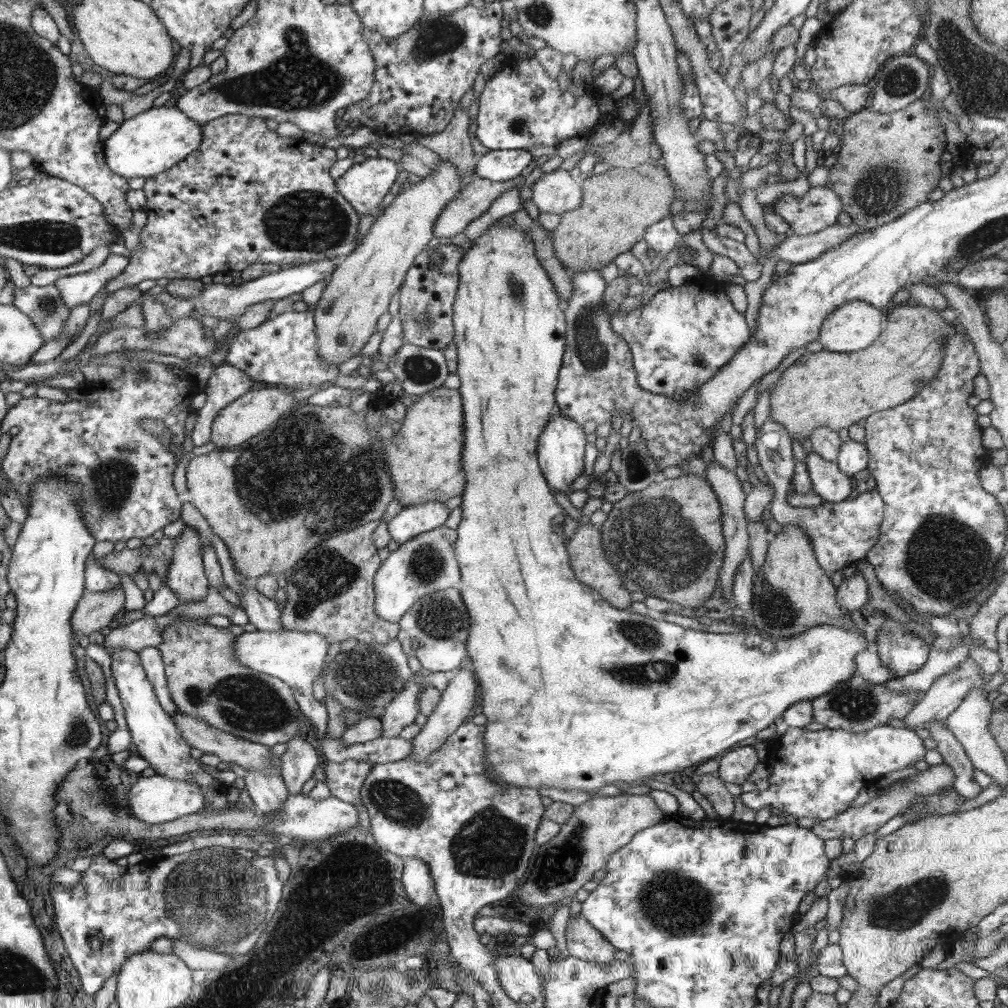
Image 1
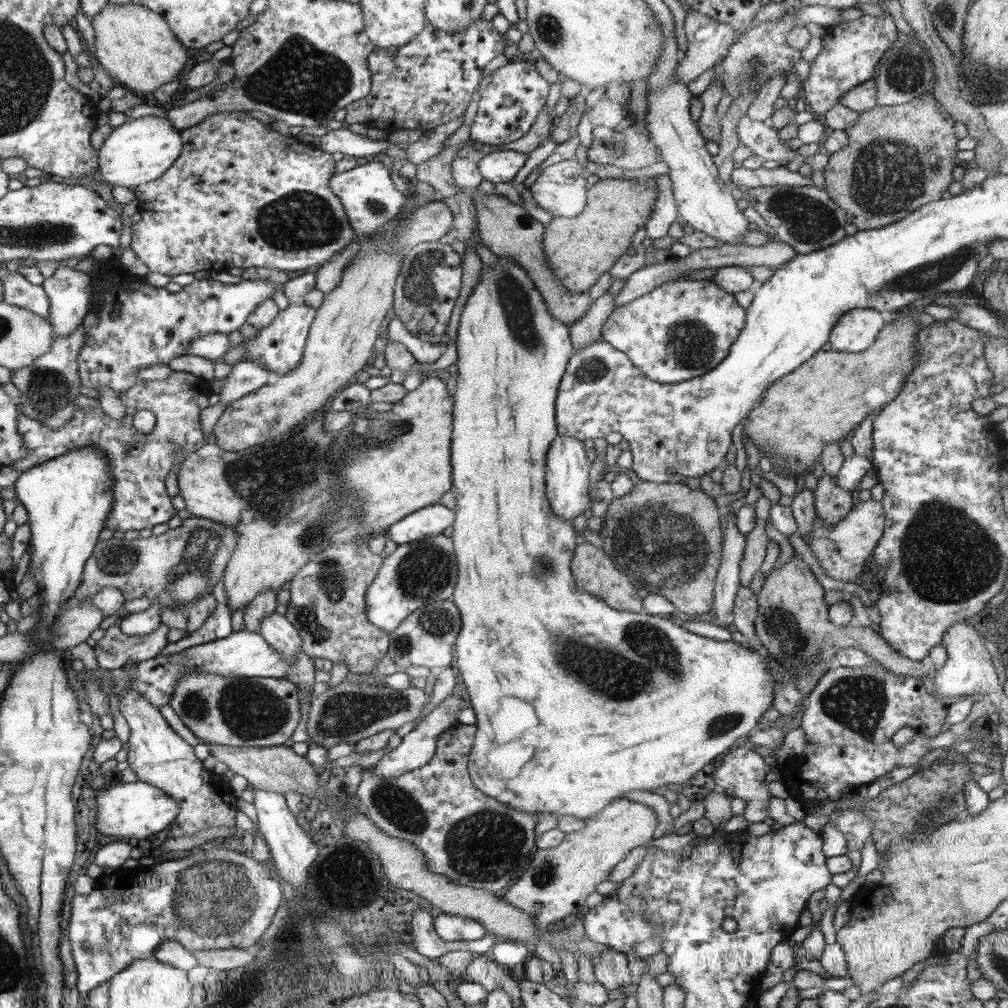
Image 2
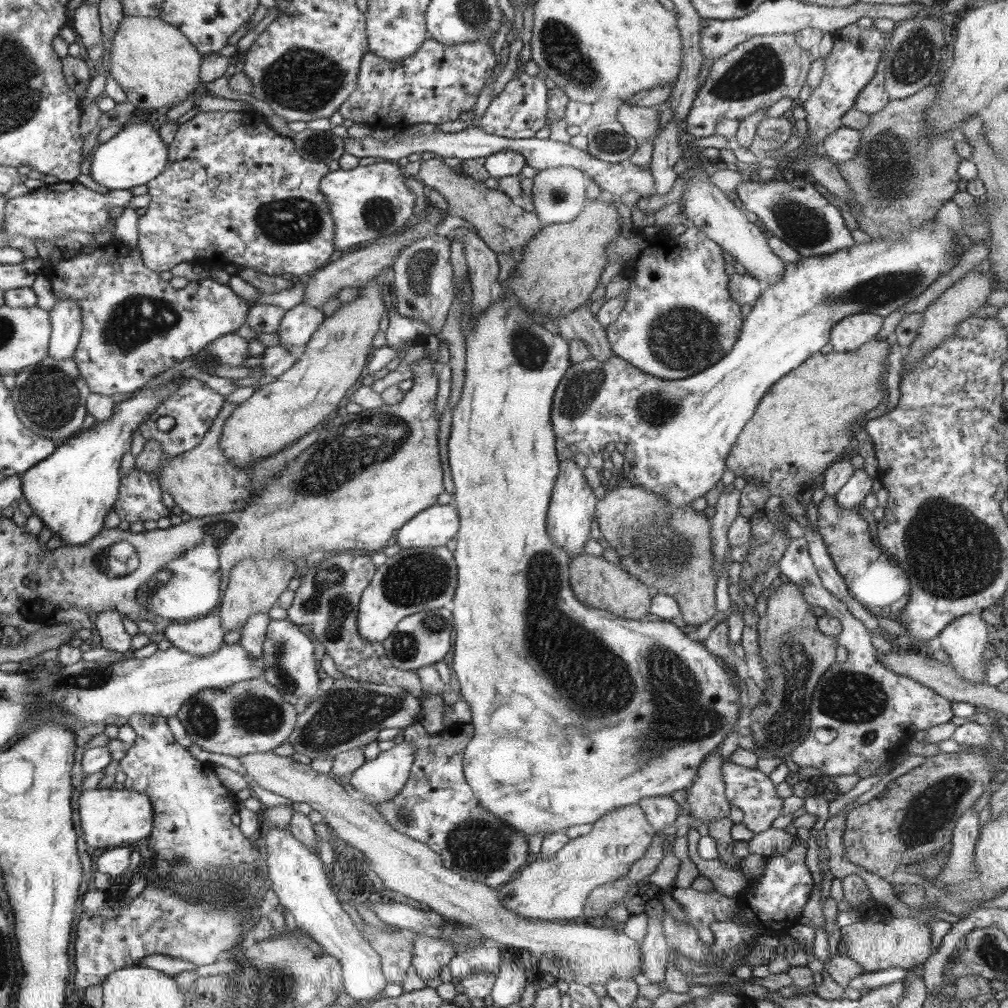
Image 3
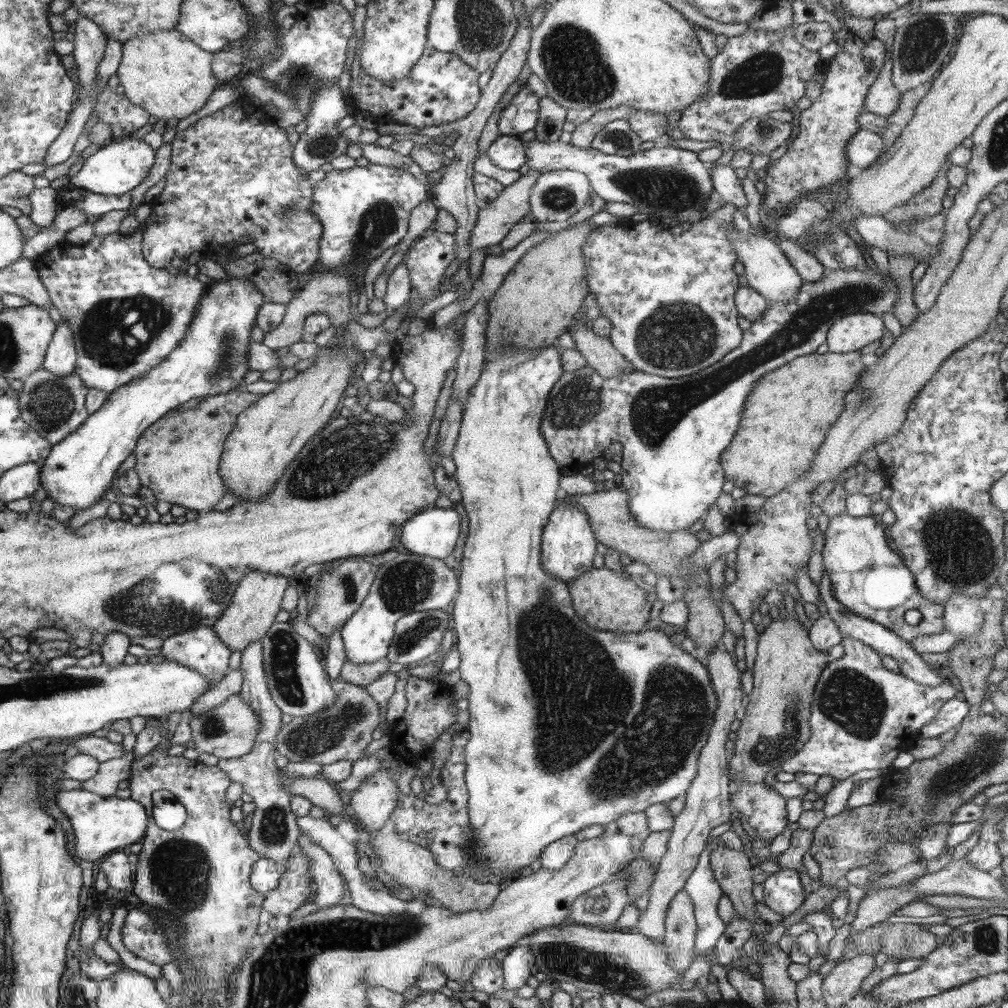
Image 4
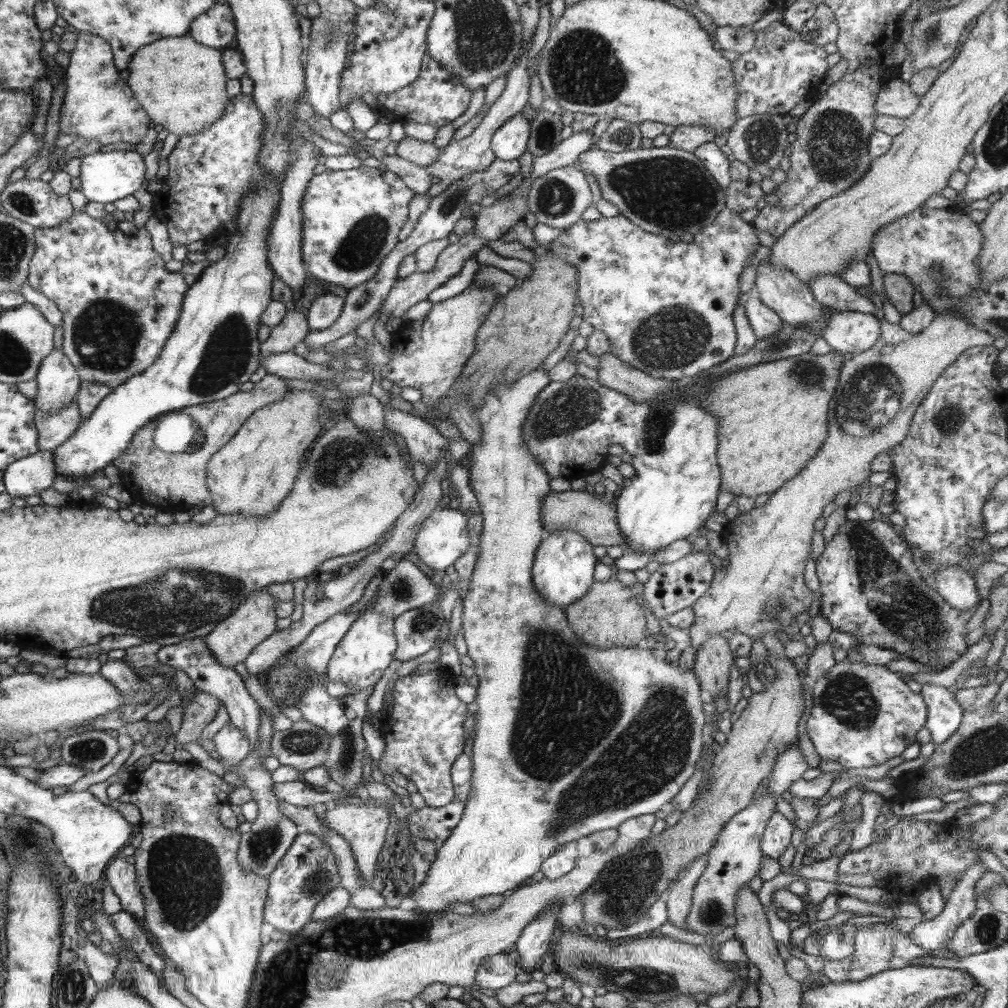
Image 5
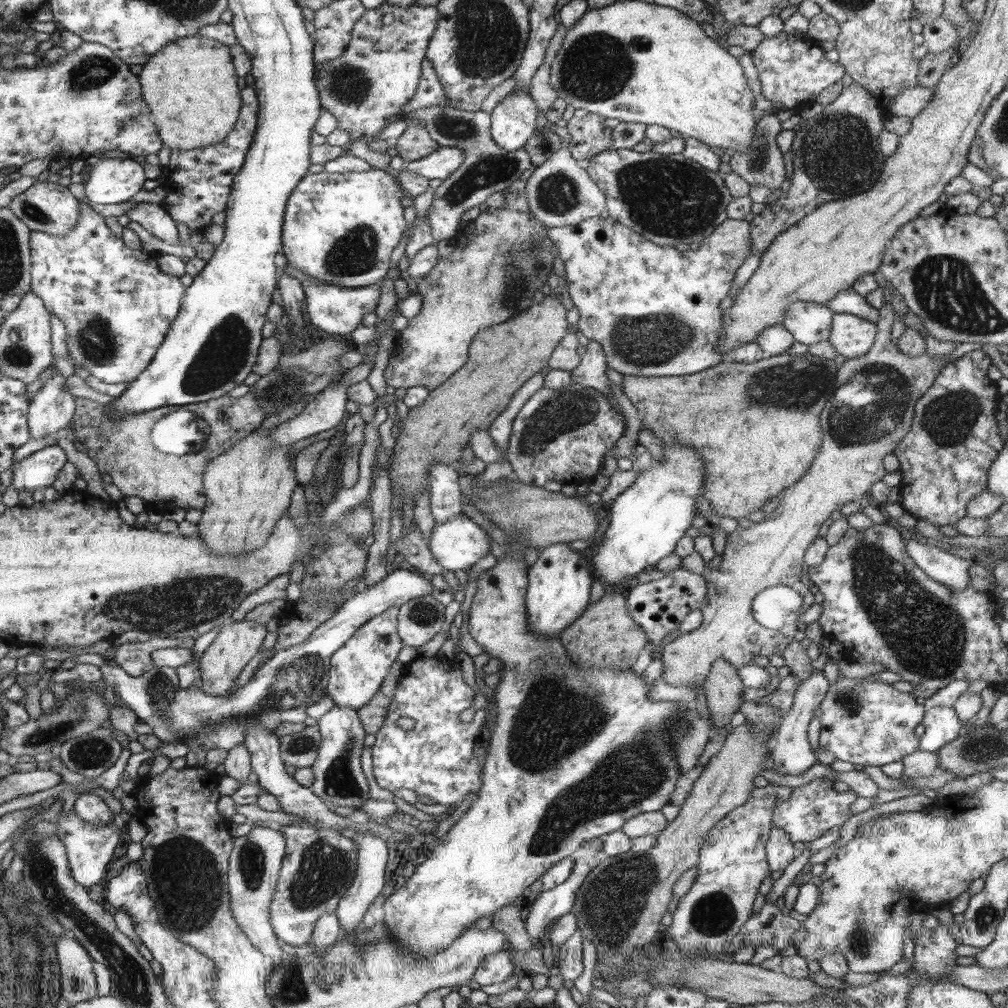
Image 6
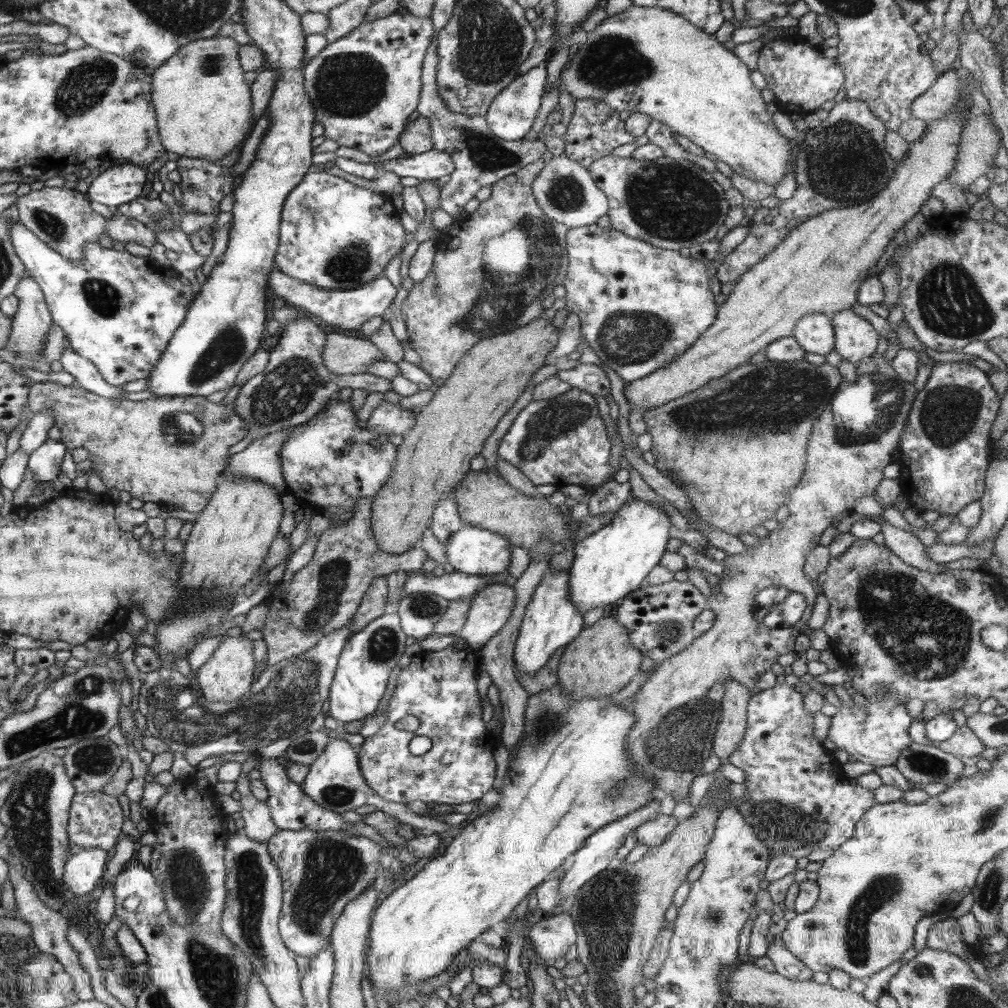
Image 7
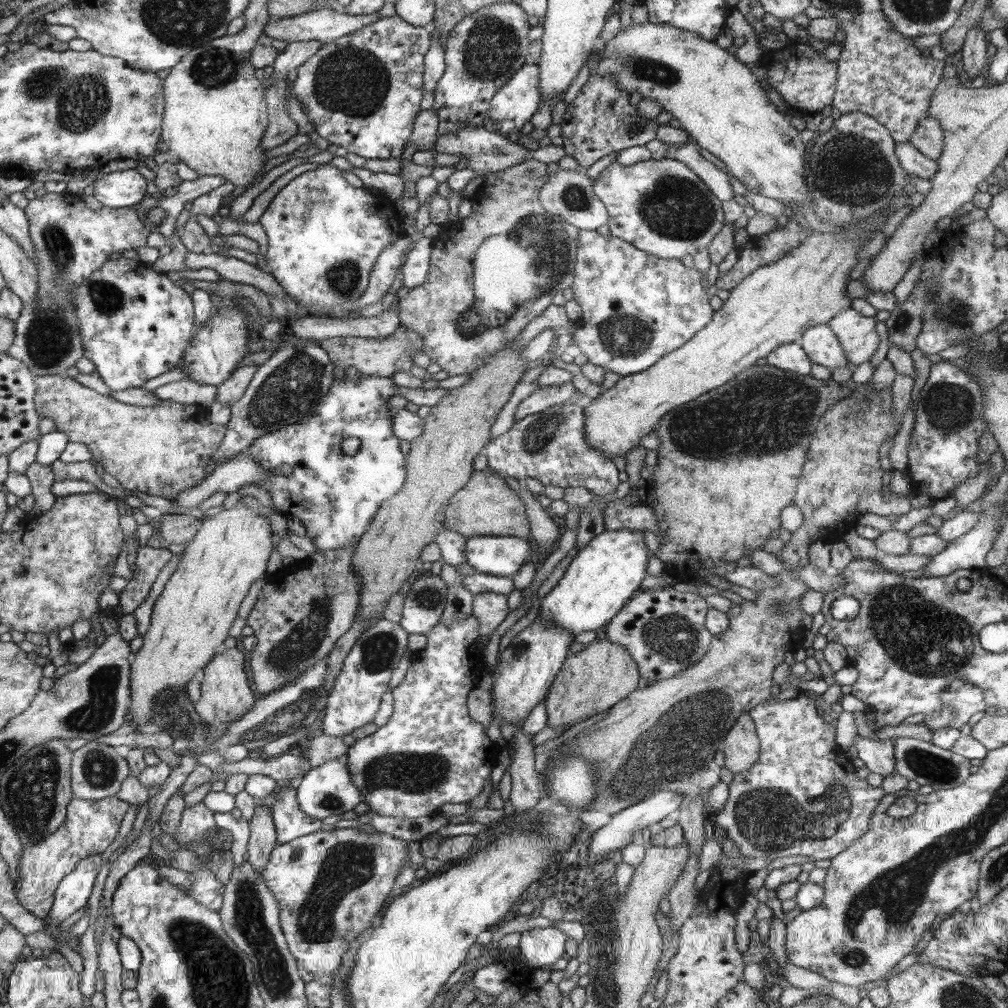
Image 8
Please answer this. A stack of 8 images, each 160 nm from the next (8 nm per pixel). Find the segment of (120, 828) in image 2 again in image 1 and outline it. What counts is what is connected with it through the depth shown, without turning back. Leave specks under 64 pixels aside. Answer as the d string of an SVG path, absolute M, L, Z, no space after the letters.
M159 774L150 777L139 777L130 787L127 796L127 810L129 814L148 825L165 824L178 818L198 813L205 805L205 795L200 787L193 782L164 778Z

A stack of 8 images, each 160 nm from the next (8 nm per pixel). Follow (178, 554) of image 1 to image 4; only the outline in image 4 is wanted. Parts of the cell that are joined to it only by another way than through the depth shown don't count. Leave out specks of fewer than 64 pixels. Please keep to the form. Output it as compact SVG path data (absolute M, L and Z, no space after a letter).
M200 627L165 638L161 649L164 659L172 660L182 664L182 666L196 670L207 680L215 680L216 683L222 681L231 672L229 666L230 648L218 638L213 627Z

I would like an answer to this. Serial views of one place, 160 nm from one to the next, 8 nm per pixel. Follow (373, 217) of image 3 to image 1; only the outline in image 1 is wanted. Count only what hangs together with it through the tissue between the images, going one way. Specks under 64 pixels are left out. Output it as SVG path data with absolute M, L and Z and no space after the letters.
M382 157L367 158L361 163L353 164L342 178L336 180L336 186L359 215L376 215L378 206L390 192L396 176L396 161Z

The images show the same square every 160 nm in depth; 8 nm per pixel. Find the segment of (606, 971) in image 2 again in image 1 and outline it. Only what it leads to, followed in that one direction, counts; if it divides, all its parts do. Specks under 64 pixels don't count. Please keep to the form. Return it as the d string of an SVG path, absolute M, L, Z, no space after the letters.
M582 915L569 919L566 927L569 954L582 960L608 964L614 960L617 948L603 937Z

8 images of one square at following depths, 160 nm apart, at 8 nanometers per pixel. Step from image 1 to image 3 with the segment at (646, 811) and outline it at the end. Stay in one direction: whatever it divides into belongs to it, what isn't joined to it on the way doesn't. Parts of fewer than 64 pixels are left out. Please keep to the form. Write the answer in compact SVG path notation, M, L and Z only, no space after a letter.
M639 804L621 806L593 822L592 830L586 836L570 839L568 844L550 860L544 860L540 857L536 861L532 860L531 864L526 866L526 869L518 875L518 878L514 878L513 881L495 889L500 895L501 902L508 910L513 910L514 914L548 922L573 922L575 918L583 916L584 903L594 888L623 879L628 875L630 866L639 862L645 855L655 835L654 828L646 820L644 810L640 808Z

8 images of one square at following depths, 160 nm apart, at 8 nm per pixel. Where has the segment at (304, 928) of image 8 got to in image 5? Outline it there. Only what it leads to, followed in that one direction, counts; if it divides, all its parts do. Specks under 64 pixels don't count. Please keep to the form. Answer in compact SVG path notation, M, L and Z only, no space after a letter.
M310 831L300 832L277 869L268 876L269 890L265 919L284 934L301 932L309 924L315 906L335 886L341 885L336 855L330 845Z

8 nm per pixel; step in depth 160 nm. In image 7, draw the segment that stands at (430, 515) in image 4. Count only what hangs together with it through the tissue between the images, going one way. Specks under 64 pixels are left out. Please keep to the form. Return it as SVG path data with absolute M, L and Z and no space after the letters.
M469 524L451 534L444 544L447 562L456 571L471 575L505 572L510 564L511 545L502 535Z

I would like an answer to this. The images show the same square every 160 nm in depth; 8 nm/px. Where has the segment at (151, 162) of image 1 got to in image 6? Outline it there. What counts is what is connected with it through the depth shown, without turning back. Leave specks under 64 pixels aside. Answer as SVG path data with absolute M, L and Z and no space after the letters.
M84 157L91 170L87 178L86 196L91 204L117 205L132 200L146 182L144 166L122 158Z

